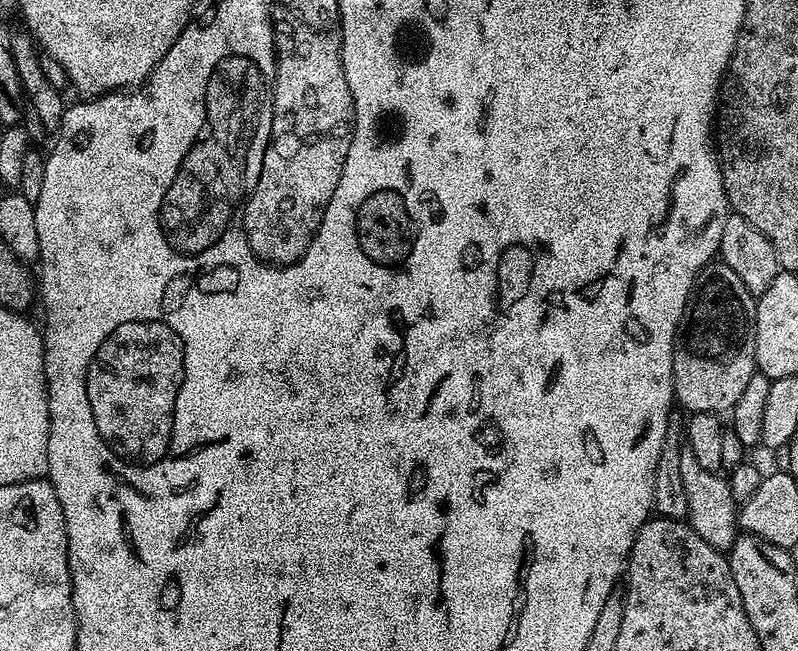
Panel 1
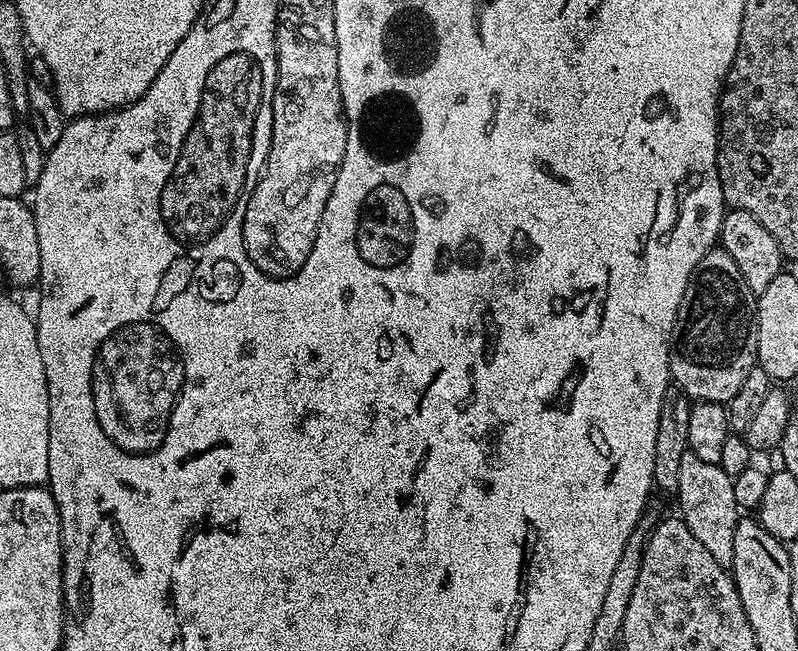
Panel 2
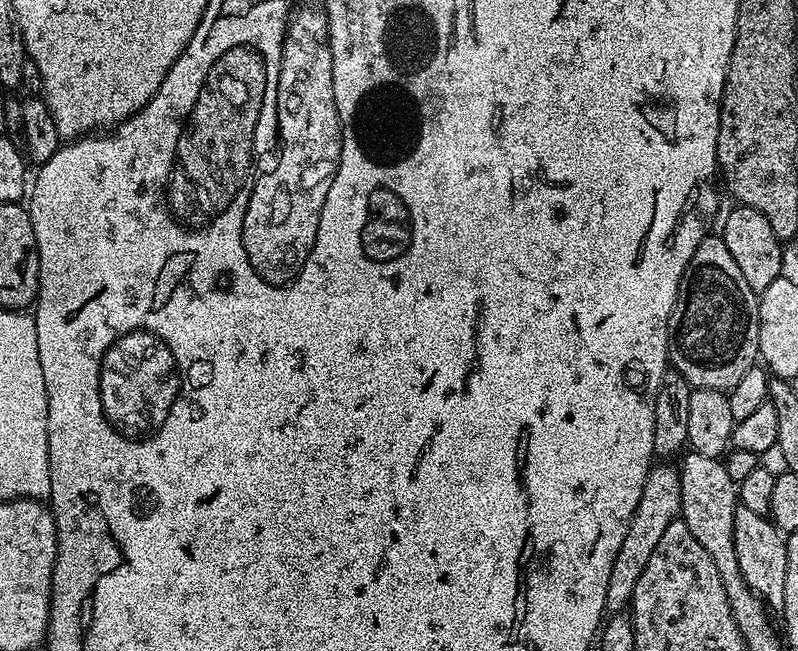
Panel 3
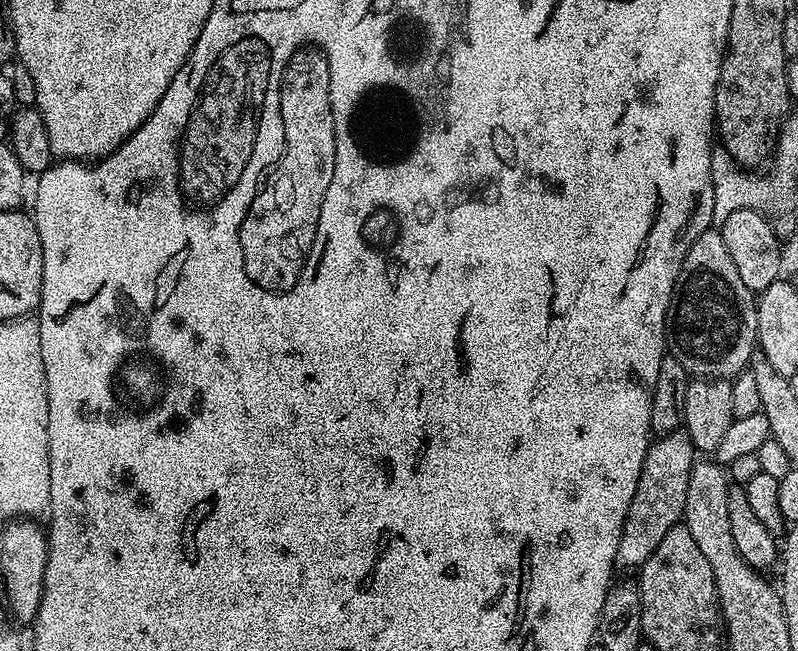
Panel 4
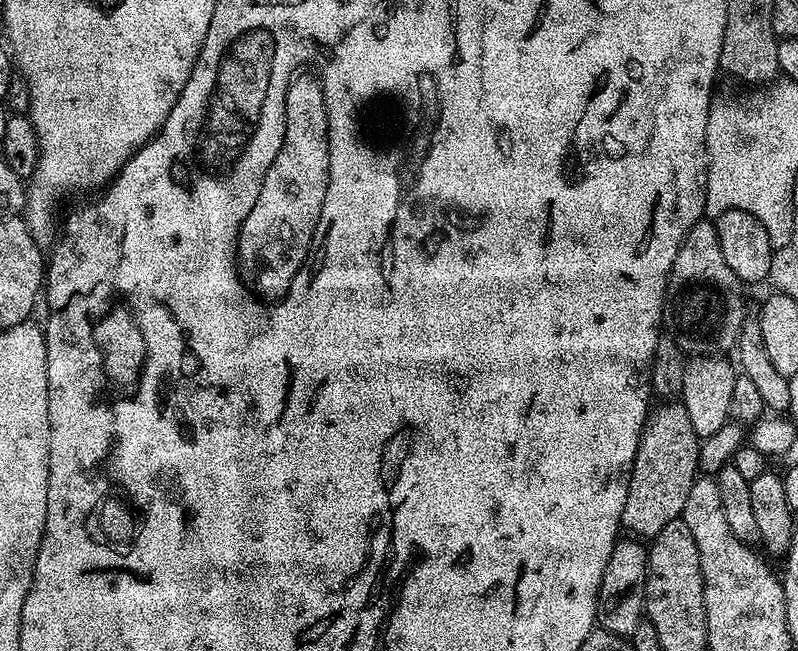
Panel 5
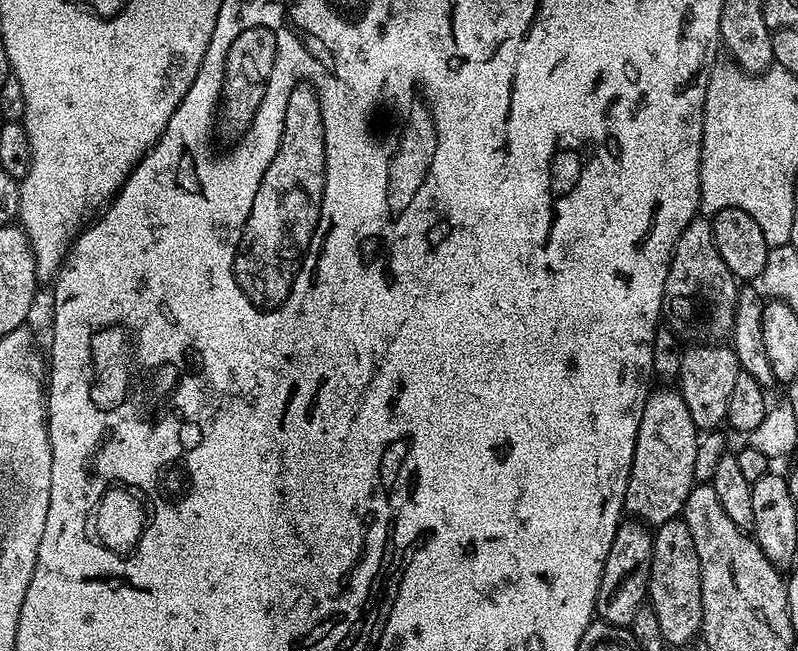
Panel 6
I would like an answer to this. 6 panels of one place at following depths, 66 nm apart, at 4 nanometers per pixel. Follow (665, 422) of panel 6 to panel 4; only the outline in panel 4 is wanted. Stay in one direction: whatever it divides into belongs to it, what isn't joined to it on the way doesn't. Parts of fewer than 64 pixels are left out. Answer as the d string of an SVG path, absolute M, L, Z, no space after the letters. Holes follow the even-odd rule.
M683 430L657 435L649 443L648 453L642 462L642 474L638 478L638 490L634 490L634 498L630 502L630 510L626 514L624 533L618 542L617 569L632 568L632 570L639 570L646 562L646 558L650 558L650 554L654 554L654 549L658 546L658 542L662 542L665 534L675 524L683 521L684 507L686 506L686 489L690 486L690 470L697 459L696 448L690 442L687 432Z

